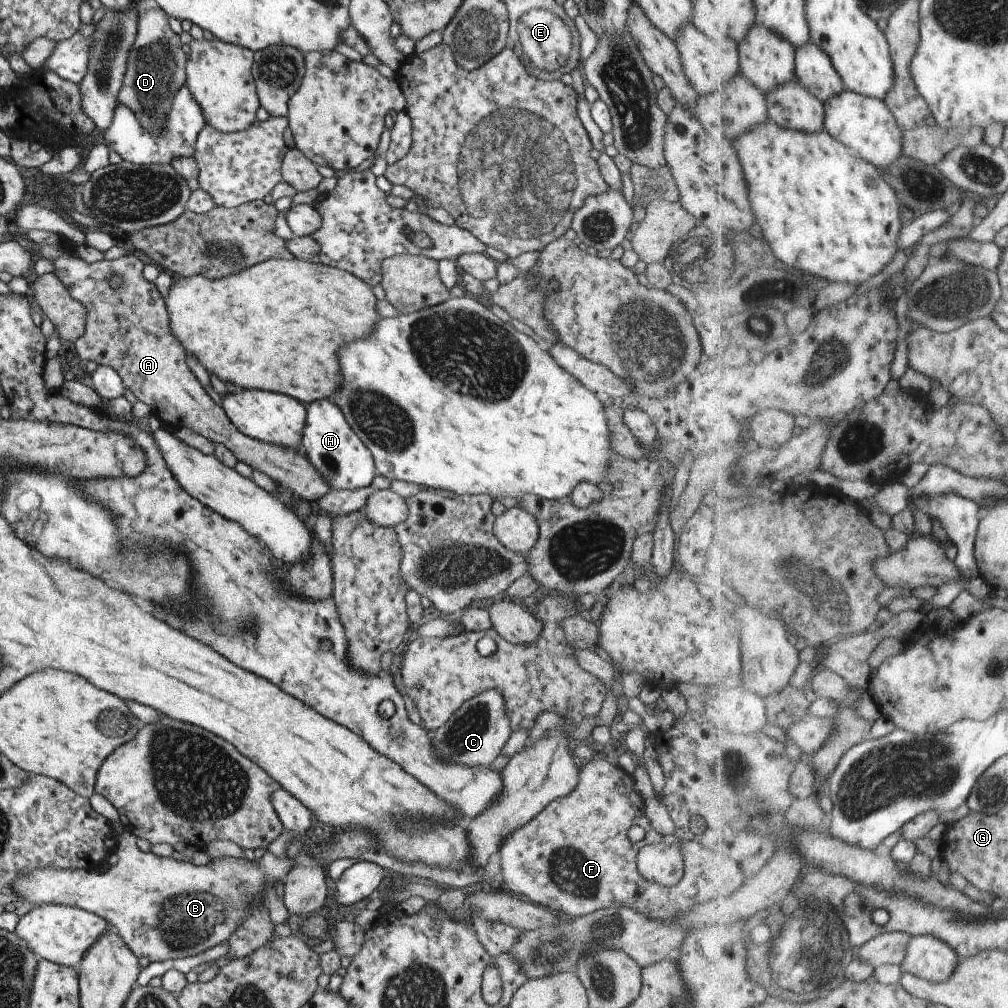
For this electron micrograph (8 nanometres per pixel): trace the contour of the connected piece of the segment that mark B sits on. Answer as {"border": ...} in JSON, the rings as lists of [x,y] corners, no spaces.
{"border":[[[123,830],[120,836],[118,837],[117,844],[113,852],[117,856],[117,862],[113,866],[110,866],[107,872],[103,872],[101,874],[97,874],[96,871],[88,871],[88,870],[69,870],[60,869],[60,868],[35,868],[33,872],[29,872],[29,874],[25,874],[25,876],[17,876],[13,882],[11,882],[11,890],[13,890],[13,894],[15,894],[15,898],[17,901],[21,903],[27,902],[27,904],[57,904],[57,905],[67,905],[67,906],[75,906],[77,908],[81,908],[86,910],[87,912],[91,912],[99,916],[99,918],[103,918],[103,920],[107,921],[109,927],[113,932],[117,933],[117,936],[123,940],[123,942],[127,945],[127,948],[131,950],[131,952],[136,956],[147,956],[150,962],[167,960],[167,959],[178,959],[182,957],[192,957],[196,954],[203,952],[207,949],[212,948],[213,946],[227,940],[231,933],[235,928],[239,928],[241,926],[241,920],[243,920],[244,916],[247,916],[247,912],[249,912],[249,908],[251,908],[251,904],[263,905],[264,901],[264,889],[266,886],[271,885],[272,888],[280,882],[284,883],[285,876],[287,876],[287,872],[289,872],[289,868],[293,866],[293,860],[289,860],[287,856],[283,856],[281,858],[277,858],[273,856],[269,851],[265,851],[265,853],[260,857],[259,860],[245,860],[244,858],[234,858],[228,856],[222,856],[219,858],[209,859],[205,866],[195,866],[190,861],[181,862],[175,860],[172,857],[160,857],[156,854],[153,854],[151,851],[148,853],[144,853],[139,851],[135,846],[135,837]]]}

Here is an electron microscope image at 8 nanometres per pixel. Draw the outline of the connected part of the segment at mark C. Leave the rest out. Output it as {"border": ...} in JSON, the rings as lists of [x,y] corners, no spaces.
{"border":[[[491,689],[465,701],[439,728],[429,732],[435,756],[445,764],[457,764],[475,768],[489,766],[501,753],[501,748],[510,737],[511,727],[503,712],[503,697],[498,690]]]}

